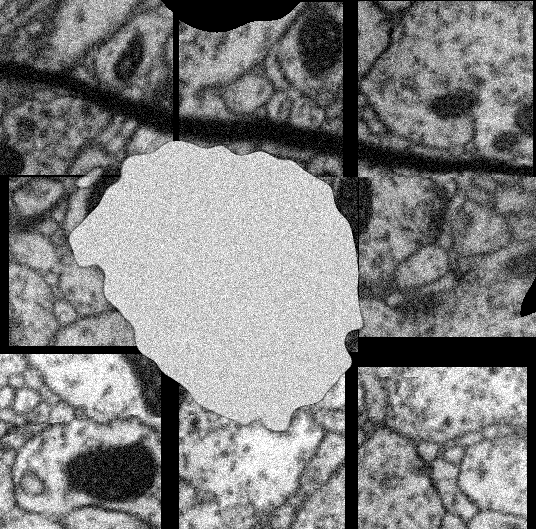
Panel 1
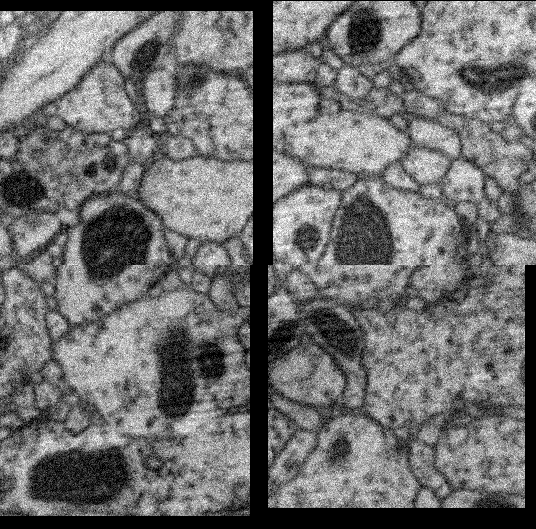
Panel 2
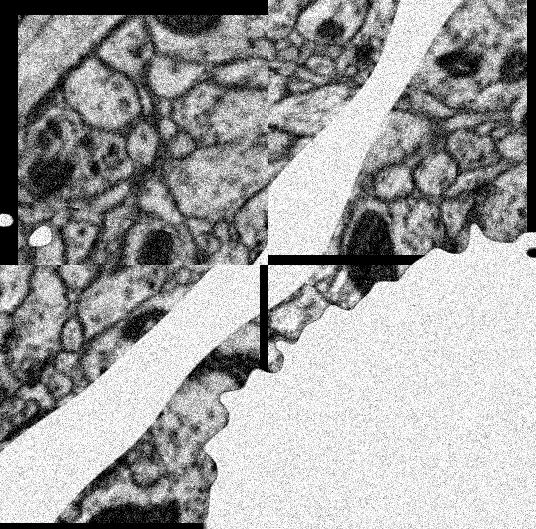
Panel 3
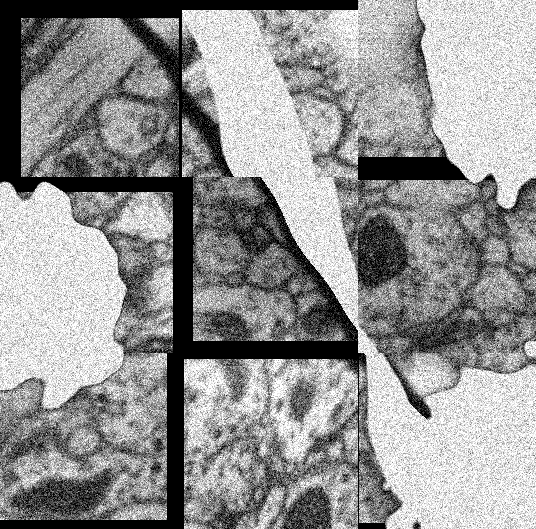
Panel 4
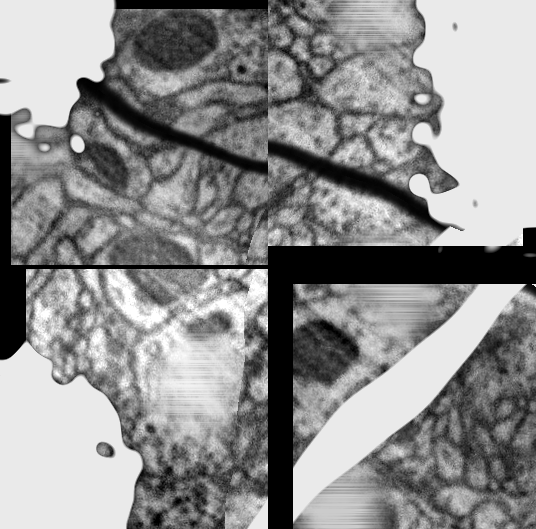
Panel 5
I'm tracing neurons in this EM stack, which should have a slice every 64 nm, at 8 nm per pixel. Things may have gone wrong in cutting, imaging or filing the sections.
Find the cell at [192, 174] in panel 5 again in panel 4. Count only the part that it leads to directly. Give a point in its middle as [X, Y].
[144, 214]

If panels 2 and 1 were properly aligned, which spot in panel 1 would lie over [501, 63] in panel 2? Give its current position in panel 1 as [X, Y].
[464, 89]

